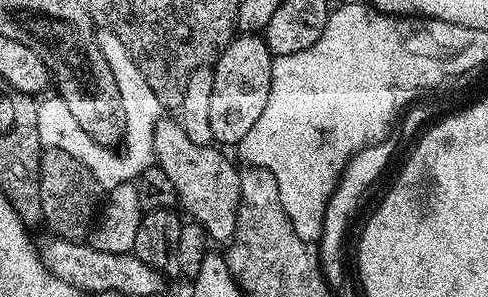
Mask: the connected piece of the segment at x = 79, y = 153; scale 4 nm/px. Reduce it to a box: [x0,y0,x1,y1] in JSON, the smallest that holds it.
[63,29,163,189]

